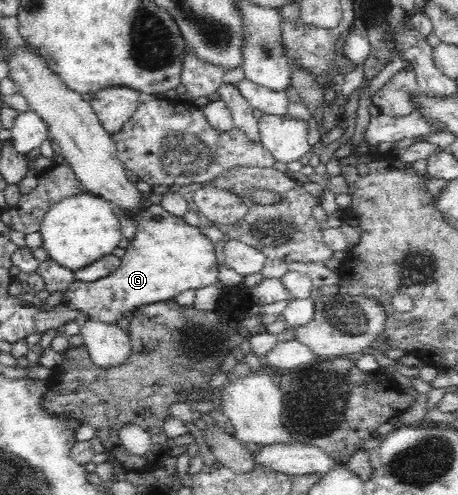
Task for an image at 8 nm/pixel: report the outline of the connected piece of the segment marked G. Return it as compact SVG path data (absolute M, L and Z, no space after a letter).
M153 204L141 214L123 214L135 222L137 232L121 258L121 267L110 276L94 282L75 279L60 300L67 308L80 312L86 319L115 326L121 318L133 317L143 306L169 301L186 290L219 286L220 266L215 246L202 230L171 216L160 205Z

